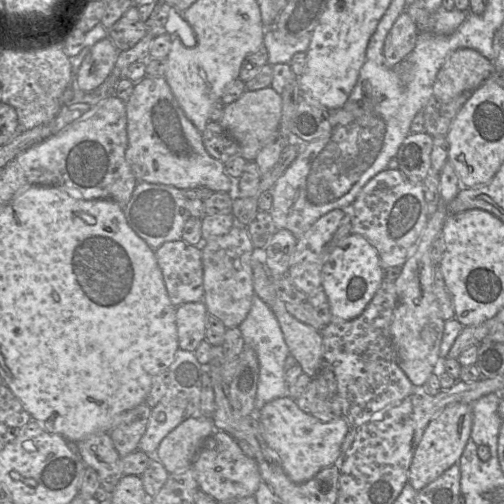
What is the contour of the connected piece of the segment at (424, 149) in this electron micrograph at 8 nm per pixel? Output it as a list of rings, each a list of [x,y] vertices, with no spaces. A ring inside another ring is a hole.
[[[426,132],[410,133],[397,155],[398,169],[412,182],[423,182],[432,168],[433,137]]]

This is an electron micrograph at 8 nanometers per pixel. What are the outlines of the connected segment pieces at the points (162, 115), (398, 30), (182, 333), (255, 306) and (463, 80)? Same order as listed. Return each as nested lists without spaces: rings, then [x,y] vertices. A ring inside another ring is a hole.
[[[147,77],[134,83],[133,92],[125,102],[128,145],[125,158],[139,181],[174,186],[181,190],[204,186],[213,192],[230,192],[234,180],[225,172],[225,164],[209,155],[202,133],[186,117],[164,77]]]
[[[405,10],[385,39],[383,53],[389,67],[394,67],[410,55],[416,46],[419,32],[418,25]]]
[[[203,301],[188,302],[176,307],[179,349],[194,352],[205,340],[207,308]]]
[[[254,294],[251,309],[239,325],[245,345],[251,347],[257,354],[259,362],[259,379],[255,400],[255,412],[268,402],[287,396],[285,384],[284,364],[289,355],[289,348],[285,342],[283,332],[277,318],[268,305]]]
[[[459,48],[446,58],[439,70],[433,95],[449,102],[465,91],[474,91],[491,74],[492,61],[472,48]]]

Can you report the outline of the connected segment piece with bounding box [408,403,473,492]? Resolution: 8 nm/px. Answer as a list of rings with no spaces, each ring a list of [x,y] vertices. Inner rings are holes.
[[[457,403],[443,409],[426,427],[415,449],[408,474],[408,483],[418,492],[440,477],[458,461],[471,436],[473,424],[472,404]]]

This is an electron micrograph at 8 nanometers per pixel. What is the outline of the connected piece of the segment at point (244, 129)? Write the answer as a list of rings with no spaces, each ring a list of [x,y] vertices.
[[[272,87],[245,91],[236,101],[225,105],[218,121],[237,142],[239,155],[247,162],[255,160],[259,151],[277,137],[282,113],[282,98]]]

